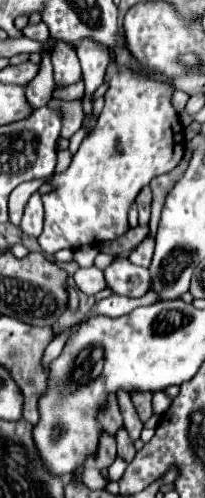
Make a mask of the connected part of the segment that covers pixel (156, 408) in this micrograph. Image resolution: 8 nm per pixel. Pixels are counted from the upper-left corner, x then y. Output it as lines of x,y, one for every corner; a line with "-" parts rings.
155,392
153,394
153,412
155,414
163,414
165,408
169,408
169,404
171,404
171,398
165,392

